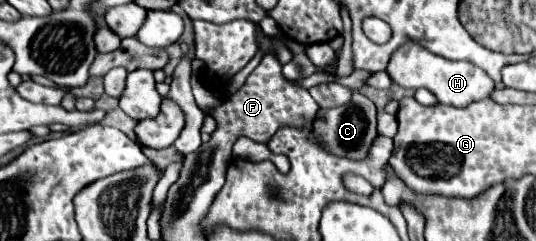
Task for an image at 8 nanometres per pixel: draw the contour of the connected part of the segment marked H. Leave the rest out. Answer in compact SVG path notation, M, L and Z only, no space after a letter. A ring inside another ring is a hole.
M414 41L400 45L392 53L386 73L400 87L412 87L412 89L424 87L424 89L432 91L440 103L452 105L452 107L464 107L468 103L474 103L476 99L486 99L490 95L490 91L494 89L492 79L488 79L488 75L484 71L480 71L480 67L476 67L472 63L448 61L440 55L432 55L428 49L424 49L422 45L418 45Z

